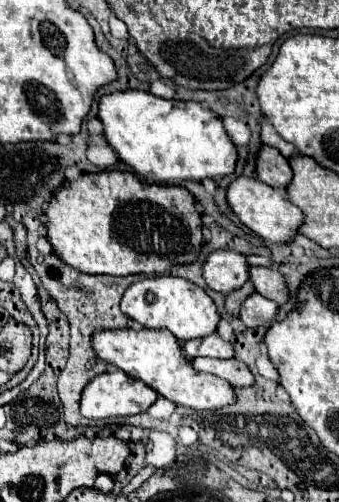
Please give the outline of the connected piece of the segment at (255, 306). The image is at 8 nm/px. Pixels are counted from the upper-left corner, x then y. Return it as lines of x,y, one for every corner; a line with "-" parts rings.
252,293
242,301
240,319
246,327
260,327
274,319
276,309
278,309
278,305
274,301
268,301
262,295

